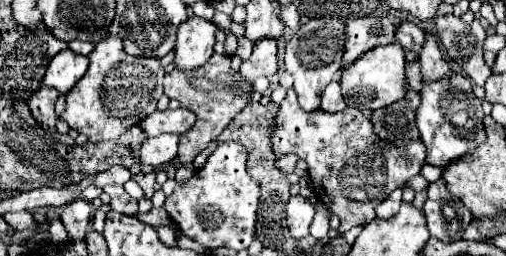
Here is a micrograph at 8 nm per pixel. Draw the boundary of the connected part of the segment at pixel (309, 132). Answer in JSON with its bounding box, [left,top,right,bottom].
[271,89,425,235]

